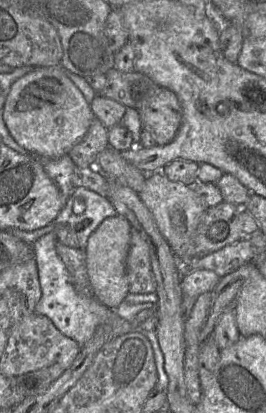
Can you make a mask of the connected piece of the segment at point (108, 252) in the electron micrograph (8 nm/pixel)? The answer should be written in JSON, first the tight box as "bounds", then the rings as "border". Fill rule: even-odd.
{"bounds":[85,214,132,309],"border":[[[119,214],[107,217],[90,234],[85,247],[91,293],[98,302],[110,309],[115,309],[129,293],[126,259],[131,229],[132,226],[125,217]]]}

